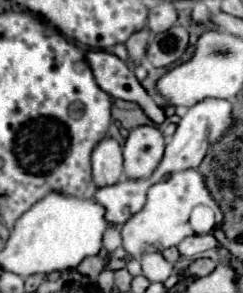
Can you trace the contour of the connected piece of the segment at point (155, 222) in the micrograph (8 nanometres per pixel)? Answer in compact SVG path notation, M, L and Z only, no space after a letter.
M184 169L184 171L172 173L166 181L156 183L156 185L150 187L148 201L142 207L142 211L132 215L124 223L124 227L122 227L122 247L134 259L138 259L146 253L156 253L156 251L160 253L168 247L176 247L182 239L194 235L194 229L190 225L190 213L196 205L212 207L214 213L216 213L216 227L222 227L224 213L222 213L220 205L216 203L216 199L212 197L204 175L198 169Z

